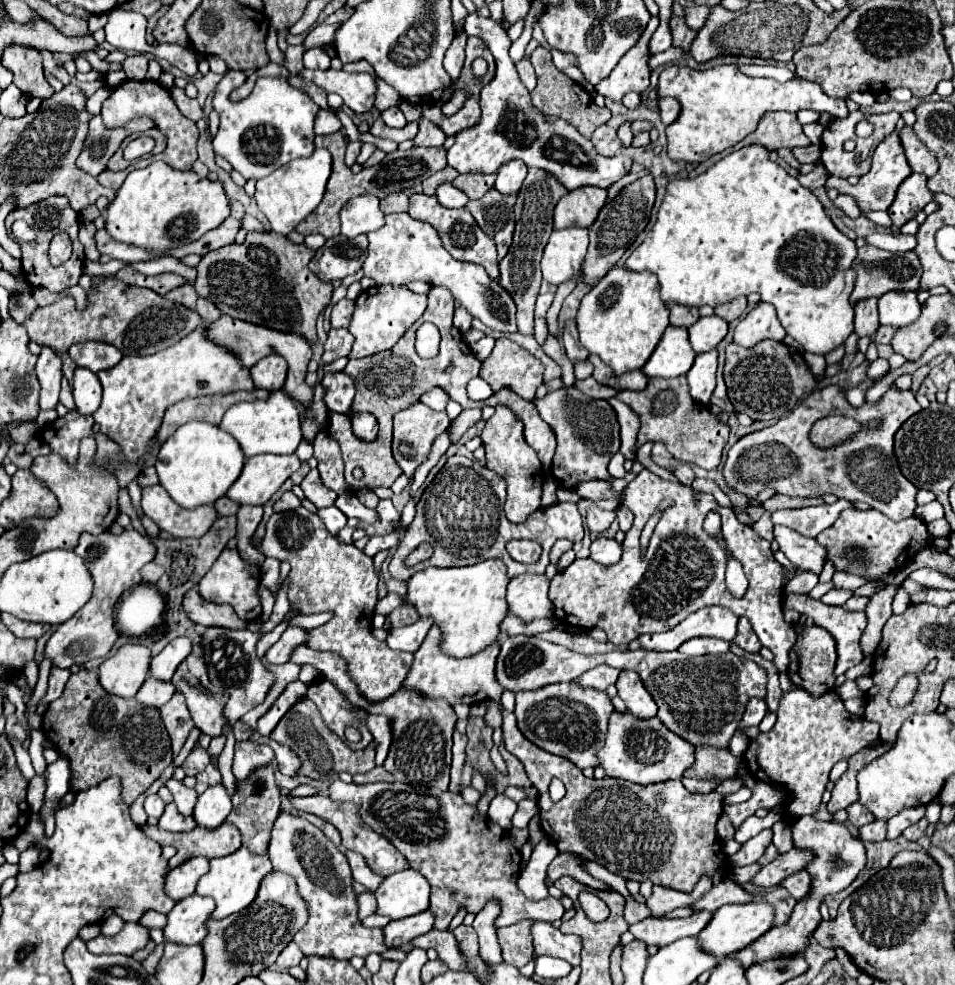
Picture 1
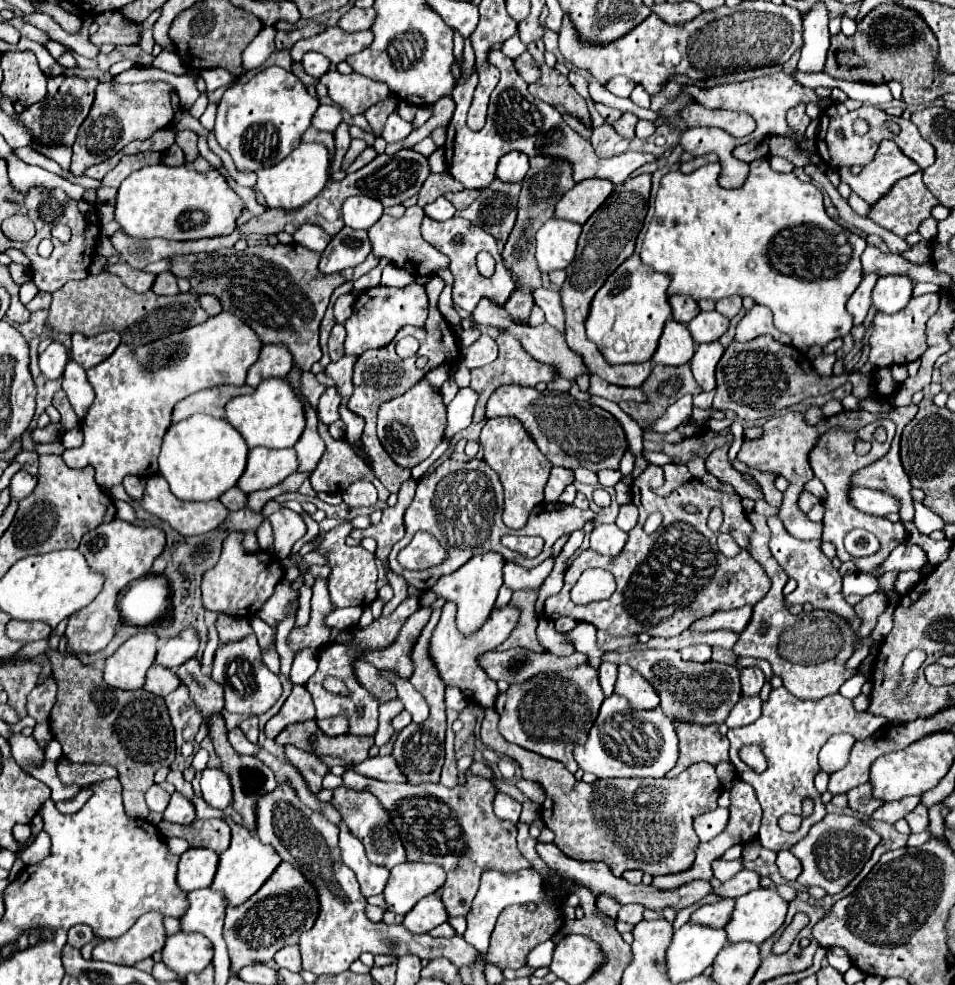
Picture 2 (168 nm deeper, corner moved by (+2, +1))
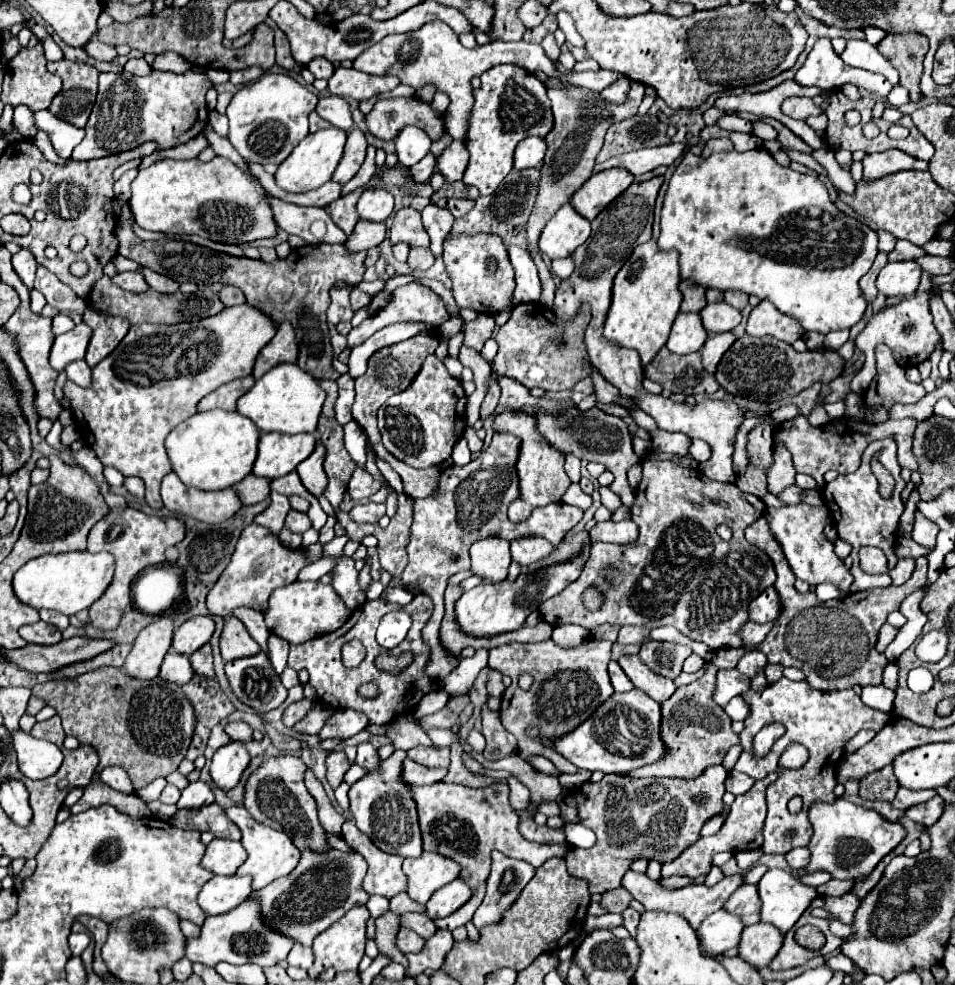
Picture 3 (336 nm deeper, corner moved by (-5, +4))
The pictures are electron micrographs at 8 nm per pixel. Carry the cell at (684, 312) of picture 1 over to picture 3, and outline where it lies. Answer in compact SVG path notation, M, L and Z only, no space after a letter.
M683 280L679 288L681 288L681 292L683 292L681 312L701 312L701 308L707 306L707 300L705 300L705 288L703 288L703 286Z

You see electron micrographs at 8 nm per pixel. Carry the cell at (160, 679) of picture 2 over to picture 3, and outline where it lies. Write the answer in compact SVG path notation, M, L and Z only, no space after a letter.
M167 652L163 664L161 664L161 674L159 674L163 680L167 682L175 682L179 686L187 684L193 676L193 668L191 668L191 662L187 656L183 654L175 654L175 652Z

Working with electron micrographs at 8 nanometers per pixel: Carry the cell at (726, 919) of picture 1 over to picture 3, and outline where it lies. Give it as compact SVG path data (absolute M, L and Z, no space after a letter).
M773 868L757 884L761 896L761 920L779 926L787 932L799 920L799 916L809 908L811 900L817 898L813 886L803 884L793 874Z

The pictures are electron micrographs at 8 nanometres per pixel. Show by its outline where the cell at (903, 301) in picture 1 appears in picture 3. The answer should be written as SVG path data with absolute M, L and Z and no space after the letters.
M915 260L889 262L877 278L877 288L885 296L911 296L915 294L921 278L921 266Z

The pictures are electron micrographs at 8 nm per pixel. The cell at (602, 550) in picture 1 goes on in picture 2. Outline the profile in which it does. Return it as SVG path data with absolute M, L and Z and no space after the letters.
M596 525L590 533L590 549L600 555L616 557L622 551L626 539L628 535L616 525Z

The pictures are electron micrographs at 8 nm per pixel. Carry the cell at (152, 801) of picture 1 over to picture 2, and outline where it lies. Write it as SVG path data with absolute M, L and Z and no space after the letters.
M152 785L152 787L148 789L148 793L146 793L146 803L148 803L150 811L162 813L162 811L166 809L168 801L170 801L170 795L168 795L164 789L160 789L158 785Z

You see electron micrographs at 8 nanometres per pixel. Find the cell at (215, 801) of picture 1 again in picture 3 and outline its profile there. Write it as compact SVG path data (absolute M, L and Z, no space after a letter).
M229 742L229 744L221 746L211 760L213 784L221 790L233 788L239 782L243 770L247 768L249 760L251 760L251 756L249 756L245 744Z

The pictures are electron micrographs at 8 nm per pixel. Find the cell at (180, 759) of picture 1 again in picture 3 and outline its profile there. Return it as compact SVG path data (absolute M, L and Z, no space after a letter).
M157 778L157 780L153 780L151 784L147 784L143 790L137 790L135 794L137 794L145 804L149 804L149 802L153 802L153 800L159 798L159 794L161 794L161 790L163 790L165 786L167 786L165 778Z

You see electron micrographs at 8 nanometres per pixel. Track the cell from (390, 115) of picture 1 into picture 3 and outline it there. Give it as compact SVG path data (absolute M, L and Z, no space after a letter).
M415 126L403 128L399 136L395 138L395 146L397 146L399 162L405 168L411 168L413 164L417 164L421 158L425 158L431 152L431 140L427 138L423 130Z

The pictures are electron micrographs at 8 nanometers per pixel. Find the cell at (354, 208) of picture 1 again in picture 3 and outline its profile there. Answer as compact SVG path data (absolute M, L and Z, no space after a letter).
M367 188L357 202L359 216L371 222L385 222L393 212L393 194L387 188Z

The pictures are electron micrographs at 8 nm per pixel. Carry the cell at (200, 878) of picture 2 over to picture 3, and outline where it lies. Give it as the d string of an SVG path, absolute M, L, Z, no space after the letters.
M215 838L209 846L207 852L201 860L203 868L211 870L213 874L221 876L233 876L237 868L245 862L247 852L243 850L241 842L227 840L227 838Z

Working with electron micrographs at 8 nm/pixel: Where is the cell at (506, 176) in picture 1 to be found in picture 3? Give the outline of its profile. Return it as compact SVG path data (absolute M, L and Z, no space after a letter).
M535 136L525 138L515 148L515 170L541 166L545 150L547 150L547 144L543 138L535 138Z

